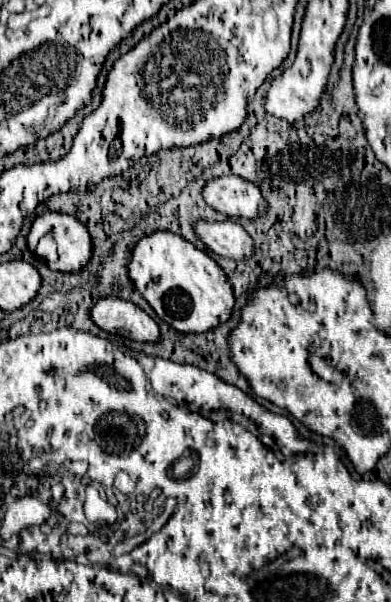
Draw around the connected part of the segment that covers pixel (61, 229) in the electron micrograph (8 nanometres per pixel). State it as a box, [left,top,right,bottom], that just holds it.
[27,211,93,273]

